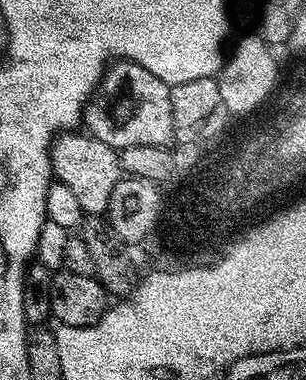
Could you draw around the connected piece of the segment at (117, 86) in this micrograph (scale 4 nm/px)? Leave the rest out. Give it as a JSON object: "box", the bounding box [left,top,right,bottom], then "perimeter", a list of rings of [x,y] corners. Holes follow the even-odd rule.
{"box":[93,60,176,147],"perimeter":[[[122,60],[117,63],[117,66],[118,71],[115,72],[114,79],[110,83],[107,81],[101,87],[102,102],[93,103],[95,116],[98,118],[134,118],[134,123],[130,126],[130,134],[137,145],[169,147],[174,133],[176,134],[174,109],[170,99],[171,87],[167,86],[164,80],[152,76],[148,68],[135,62]],[[149,122],[155,122],[158,130],[150,131]]]}

